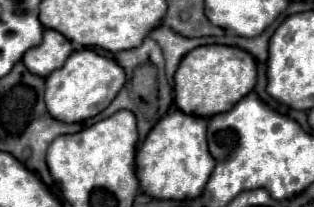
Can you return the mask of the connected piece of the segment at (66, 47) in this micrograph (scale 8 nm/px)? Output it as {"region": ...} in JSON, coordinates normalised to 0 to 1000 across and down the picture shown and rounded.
{"region":[[[146,140],[134,208],[83,246],[70,304],[96,353],[153,372],[166,343],[178,343],[178,324],[204,314],[223,256],[229,256],[229,208],[197,159],[172,140]]]}

